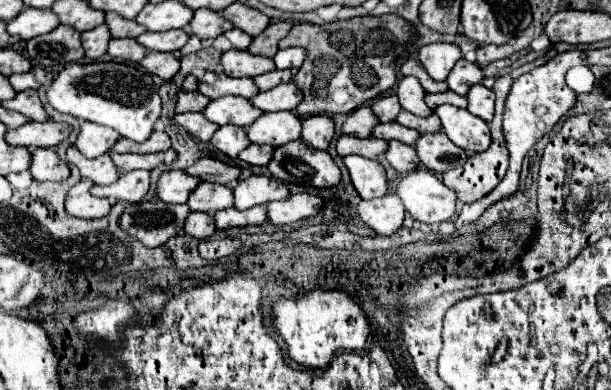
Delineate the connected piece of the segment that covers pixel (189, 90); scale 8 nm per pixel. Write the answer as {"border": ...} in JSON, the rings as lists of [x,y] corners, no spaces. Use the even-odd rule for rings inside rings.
{"border":[[[190,74],[186,76],[180,92],[178,92],[178,102],[176,102],[176,114],[182,112],[202,112],[208,106],[208,98],[198,94],[196,90],[196,78]]]}

